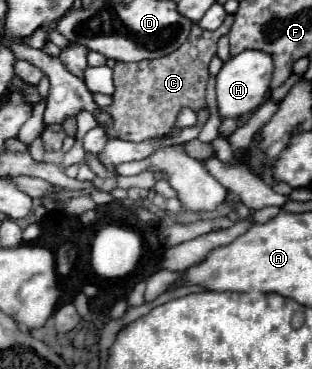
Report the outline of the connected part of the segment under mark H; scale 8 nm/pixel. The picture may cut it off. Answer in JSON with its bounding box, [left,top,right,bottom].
[217,51,273,119]

